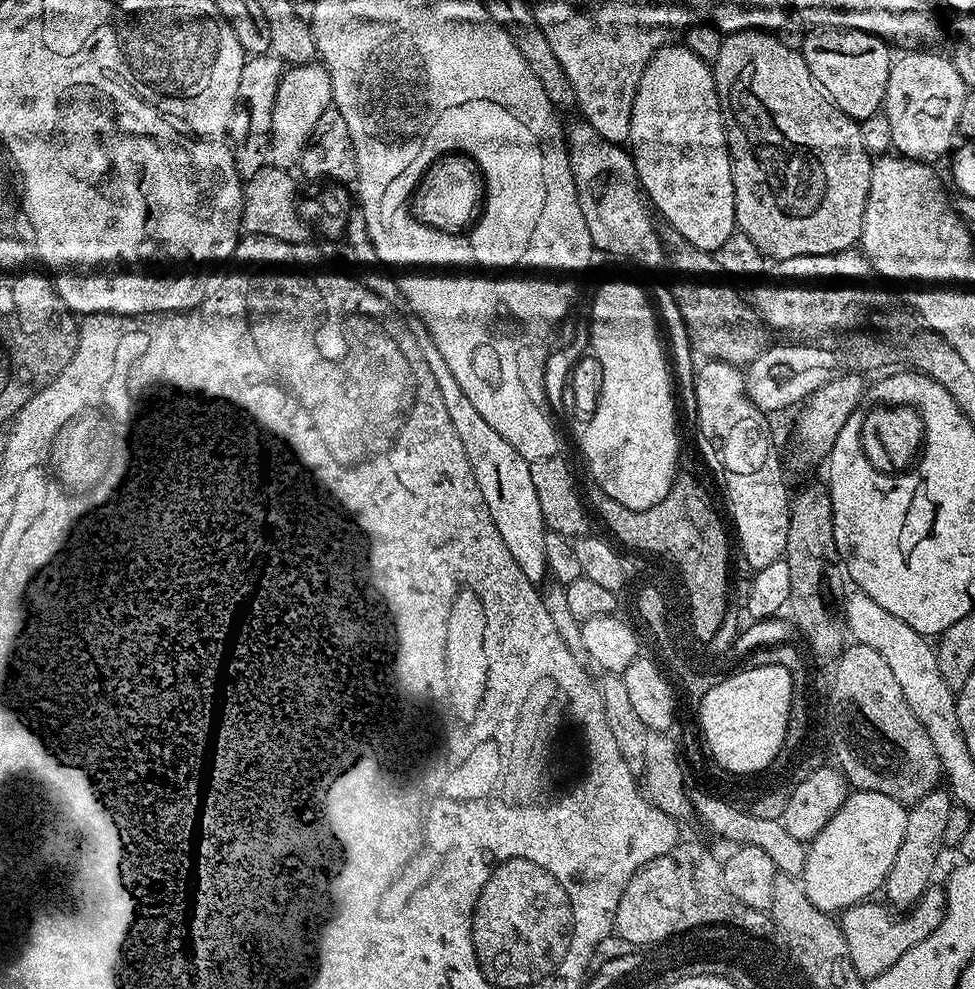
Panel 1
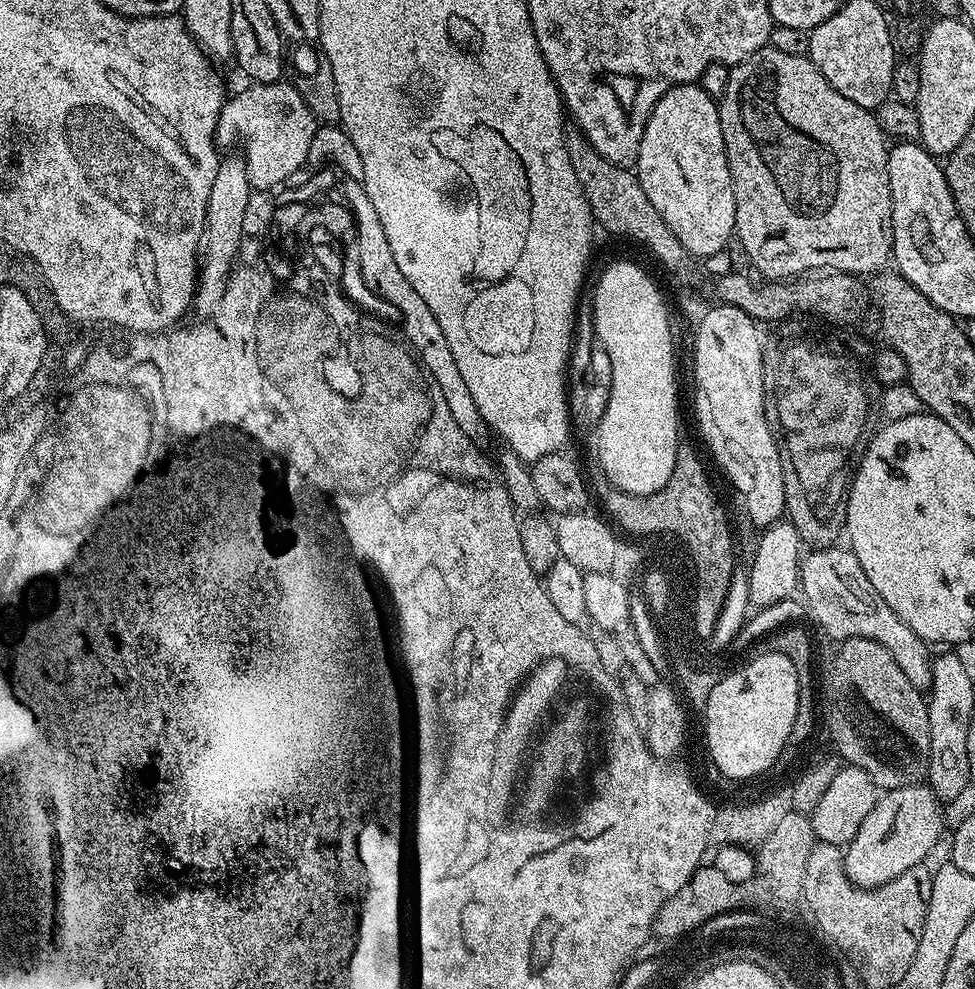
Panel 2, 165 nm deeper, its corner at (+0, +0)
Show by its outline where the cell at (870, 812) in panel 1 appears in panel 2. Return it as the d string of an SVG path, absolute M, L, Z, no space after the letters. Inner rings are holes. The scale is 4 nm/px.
M923 783L905 788L887 789L877 799L874 810L866 814L866 822L842 852L844 873L860 888L877 888L910 870L910 866L924 864L932 847L944 832L941 801Z

